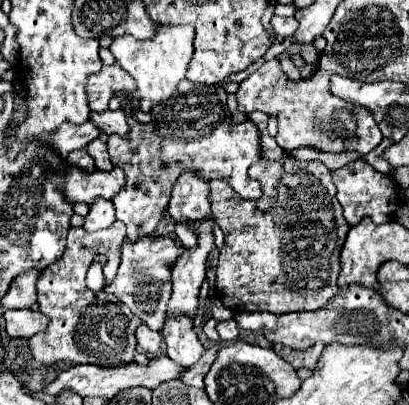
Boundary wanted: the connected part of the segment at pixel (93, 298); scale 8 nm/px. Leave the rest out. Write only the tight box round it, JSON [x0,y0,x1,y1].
[29,221,143,367]

